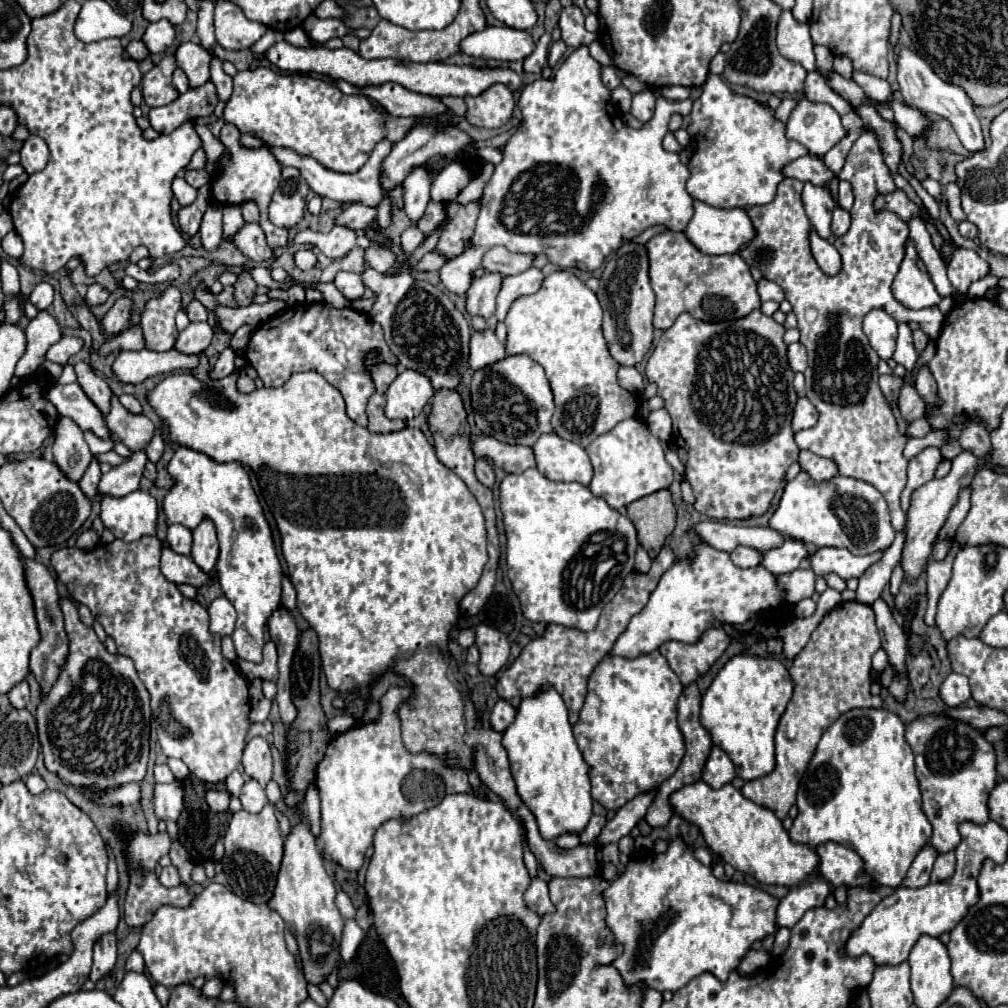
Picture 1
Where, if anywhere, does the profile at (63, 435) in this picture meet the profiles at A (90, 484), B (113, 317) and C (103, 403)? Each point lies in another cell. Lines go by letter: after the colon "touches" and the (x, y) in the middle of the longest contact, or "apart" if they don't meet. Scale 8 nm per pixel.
A: touches (85, 470)
B: apart
C: apart

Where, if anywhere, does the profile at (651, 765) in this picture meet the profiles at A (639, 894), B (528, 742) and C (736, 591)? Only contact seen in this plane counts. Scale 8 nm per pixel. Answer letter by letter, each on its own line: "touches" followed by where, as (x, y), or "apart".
A: apart
B: touches (583, 761)
C: touches (634, 657)

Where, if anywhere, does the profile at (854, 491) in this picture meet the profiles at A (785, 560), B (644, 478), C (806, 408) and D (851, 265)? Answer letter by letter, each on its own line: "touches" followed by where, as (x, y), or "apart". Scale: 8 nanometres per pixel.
A: touches (798, 540)
B: apart
C: apart
D: touches (877, 491)

